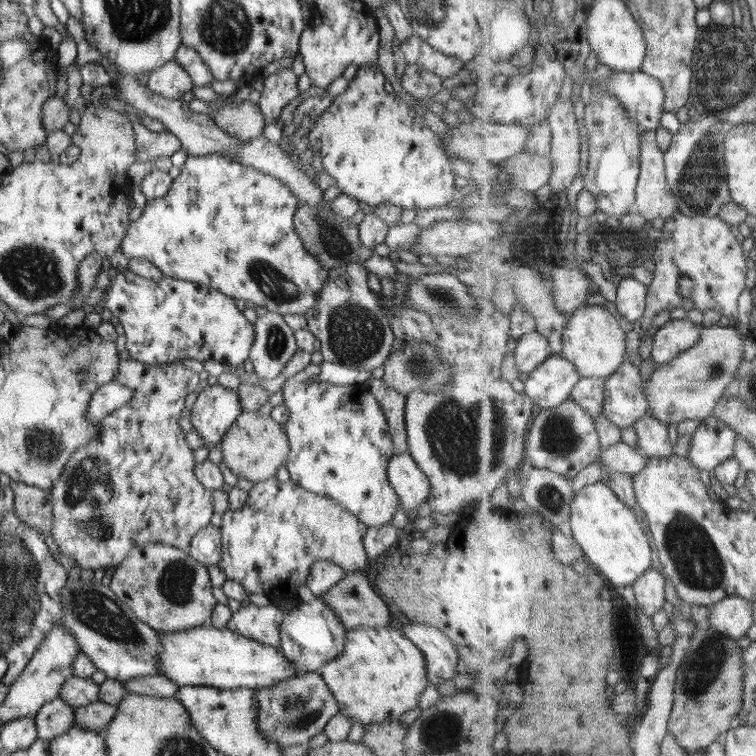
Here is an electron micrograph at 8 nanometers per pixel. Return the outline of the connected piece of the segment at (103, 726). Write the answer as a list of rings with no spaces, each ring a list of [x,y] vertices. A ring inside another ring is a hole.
[[[100,700],[83,707],[75,707],[74,726],[104,734],[117,713],[117,705]]]

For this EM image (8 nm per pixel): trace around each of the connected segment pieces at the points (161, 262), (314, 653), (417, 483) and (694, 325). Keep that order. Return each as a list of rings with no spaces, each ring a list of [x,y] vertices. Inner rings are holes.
[[[212,153],[202,156],[189,155],[185,163],[181,166],[180,175],[173,180],[166,195],[162,198],[148,200],[146,208],[142,211],[142,215],[136,221],[129,223],[121,242],[121,249],[124,256],[128,259],[148,260],[148,262],[151,262],[156,268],[161,270],[163,276],[170,276],[178,280],[206,285],[214,290],[219,290],[222,294],[226,294],[230,298],[238,298],[238,300],[252,302],[252,304],[268,308],[268,311],[277,311],[282,315],[314,314],[316,313],[314,310],[317,308],[319,294],[329,277],[329,270],[320,264],[318,257],[307,252],[302,239],[300,239],[296,231],[293,216],[295,210],[298,210],[299,204],[299,198],[292,194],[287,184],[255,167],[240,164],[222,153]]]
[[[318,596],[310,602],[299,602],[292,611],[285,613],[279,631],[281,643],[277,648],[284,653],[283,657],[290,659],[291,663],[295,664],[294,670],[297,670],[298,676],[304,673],[318,672],[326,662],[336,658],[344,650],[347,628],[340,619],[336,620],[334,609]],[[324,614],[334,616],[336,636],[332,634],[332,626],[328,624],[328,618]]]
[[[408,452],[392,456],[386,474],[401,507],[413,513],[422,503],[427,502],[431,484]]]
[[[672,319],[658,330],[652,356],[661,364],[676,360],[685,350],[700,344],[705,327],[694,320]]]

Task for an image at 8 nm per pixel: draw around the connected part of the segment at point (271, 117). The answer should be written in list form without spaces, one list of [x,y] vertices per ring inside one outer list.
[[[282,68],[264,79],[264,88],[257,105],[261,108],[266,124],[276,122],[282,109],[287,108],[291,100],[301,98],[298,78],[291,68]]]

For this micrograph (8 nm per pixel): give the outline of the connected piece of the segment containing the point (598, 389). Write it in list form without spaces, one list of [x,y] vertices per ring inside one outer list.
[[[583,377],[574,391],[573,398],[594,417],[606,413],[607,379],[607,377]]]

